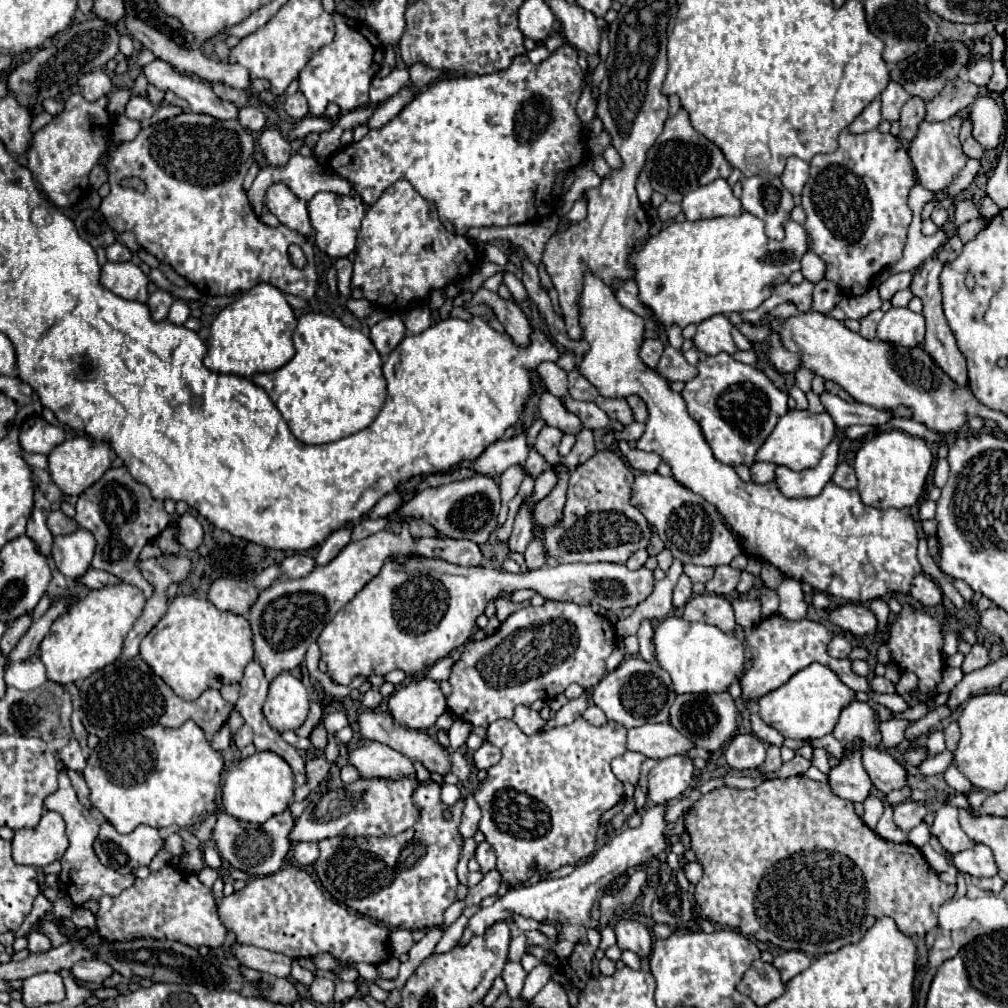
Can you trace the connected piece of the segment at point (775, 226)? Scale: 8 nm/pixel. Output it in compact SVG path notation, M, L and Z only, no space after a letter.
M743 178L741 204L743 210L765 222L765 234L769 240L785 238L785 224L793 210L793 196L781 184L779 178Z

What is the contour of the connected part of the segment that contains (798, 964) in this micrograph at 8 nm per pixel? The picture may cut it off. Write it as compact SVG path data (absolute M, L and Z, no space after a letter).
M785 952L773 960L773 966L781 972L781 982L789 982L793 976L809 968L811 960L803 952Z

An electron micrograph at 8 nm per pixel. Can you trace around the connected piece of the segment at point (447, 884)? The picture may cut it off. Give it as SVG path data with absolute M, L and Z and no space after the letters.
M429 784L419 786L419 790L413 794L417 808L421 810L421 818L417 824L393 838L329 838L319 842L321 856L315 862L315 872L323 884L323 888L339 902L345 904L359 914L373 918L389 928L407 928L407 930L425 930L433 928L443 922L445 908L455 900L457 890L457 874L455 866L459 860L459 852L463 848L463 840L457 832L461 812L463 812L463 800L455 802L451 810L451 820L443 818L443 810L447 808L441 802L439 796L441 786Z

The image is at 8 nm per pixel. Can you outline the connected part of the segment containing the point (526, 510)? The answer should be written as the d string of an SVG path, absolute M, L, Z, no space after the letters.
M521 506L515 522L513 522L513 530L511 530L511 538L509 538L509 548L515 552L525 552L527 544L533 538L533 518L531 518L531 506Z

